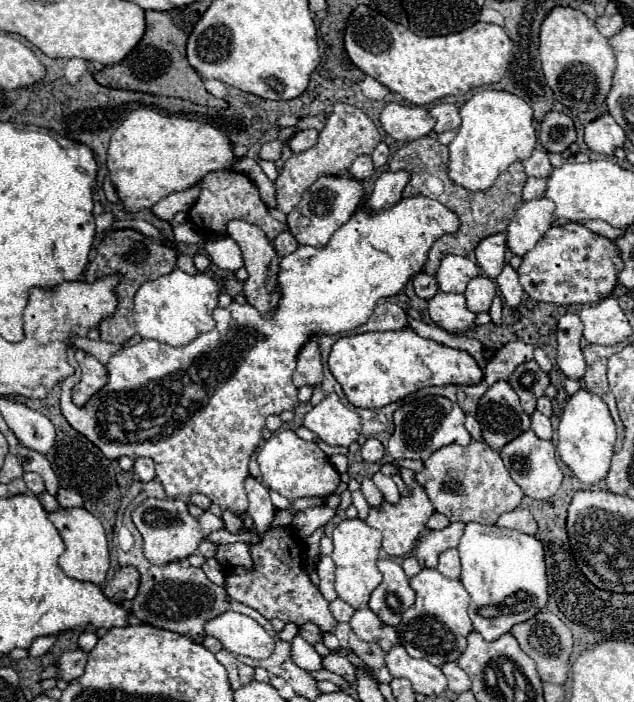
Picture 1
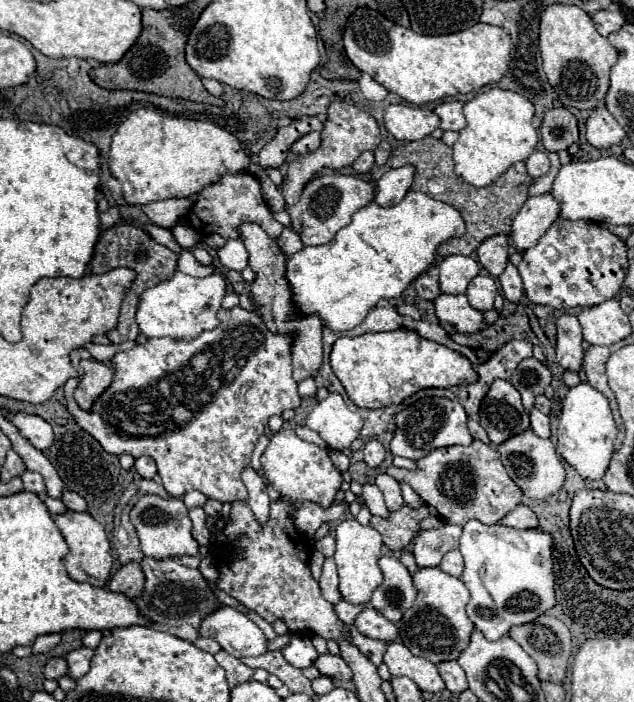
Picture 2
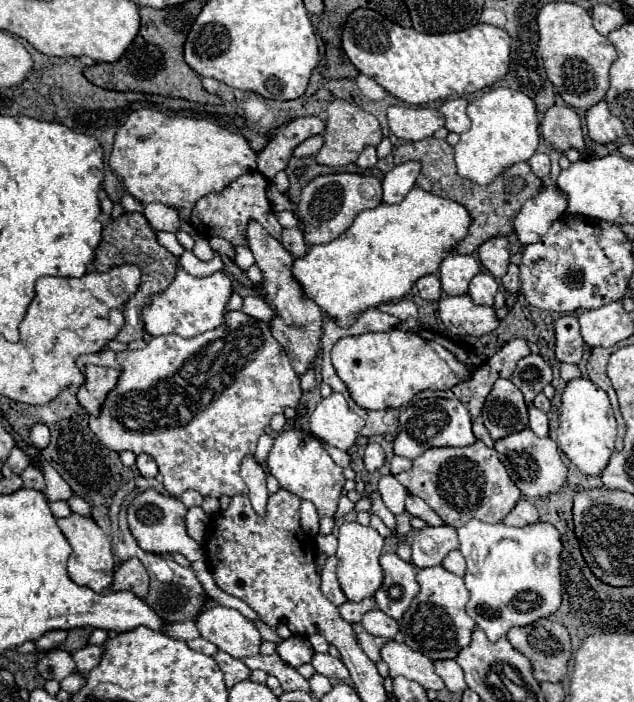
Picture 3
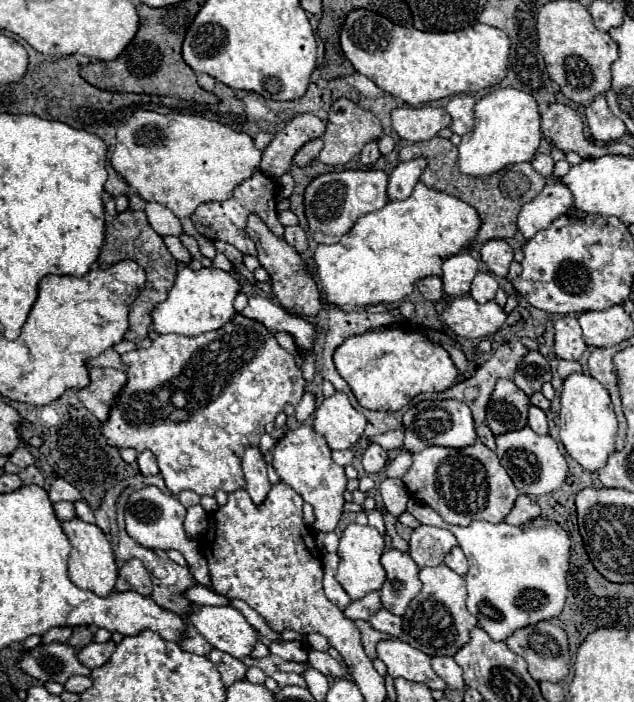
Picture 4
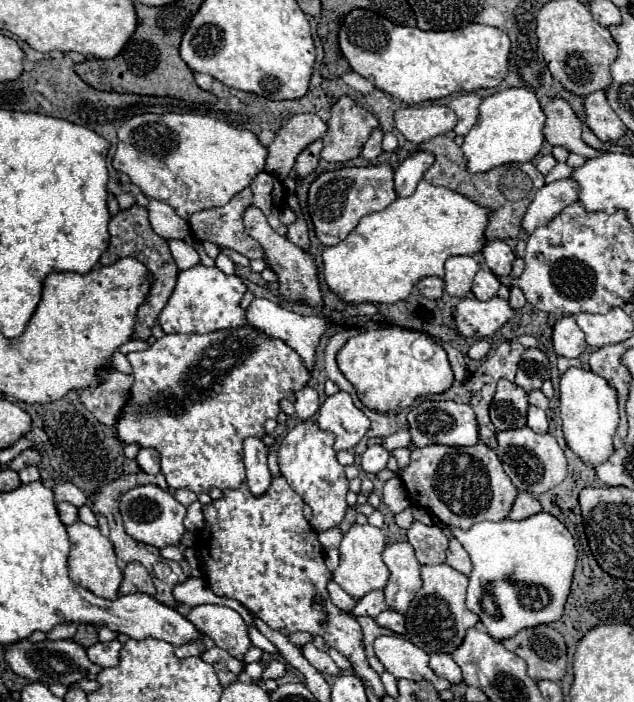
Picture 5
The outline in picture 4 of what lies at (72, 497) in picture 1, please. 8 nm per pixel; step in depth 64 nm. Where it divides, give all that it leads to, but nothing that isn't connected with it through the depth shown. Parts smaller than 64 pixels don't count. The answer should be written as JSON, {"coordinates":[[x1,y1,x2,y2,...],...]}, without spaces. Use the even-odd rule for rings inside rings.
{"coordinates":[[78,500,78,502,74,502,74,508,76,508,76,516,80,518,80,520,84,520,84,522,94,522,94,512,90,510,90,506,86,504,86,502,82,502,82,500]]}

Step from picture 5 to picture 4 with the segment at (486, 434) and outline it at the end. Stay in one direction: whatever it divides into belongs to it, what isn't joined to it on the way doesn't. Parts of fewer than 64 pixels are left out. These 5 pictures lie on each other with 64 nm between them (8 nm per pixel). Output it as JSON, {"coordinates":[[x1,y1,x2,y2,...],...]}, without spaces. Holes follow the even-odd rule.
{"coordinates":[[480,422,480,424,476,424,476,434,478,434,478,440,482,442,482,444,486,444,488,448,496,448,496,444,494,444,494,434,490,432,490,428,484,424,484,422]]}

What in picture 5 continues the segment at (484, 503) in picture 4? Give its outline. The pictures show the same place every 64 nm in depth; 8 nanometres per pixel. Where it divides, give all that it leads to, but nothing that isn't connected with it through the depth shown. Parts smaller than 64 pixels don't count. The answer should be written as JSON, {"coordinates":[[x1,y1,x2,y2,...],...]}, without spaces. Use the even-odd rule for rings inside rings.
{"coordinates":[[482,442,470,448,452,448,442,444,412,448,412,462,404,470,402,482,414,504,434,512,442,524,464,530,482,520,504,520,518,494,496,452]]}

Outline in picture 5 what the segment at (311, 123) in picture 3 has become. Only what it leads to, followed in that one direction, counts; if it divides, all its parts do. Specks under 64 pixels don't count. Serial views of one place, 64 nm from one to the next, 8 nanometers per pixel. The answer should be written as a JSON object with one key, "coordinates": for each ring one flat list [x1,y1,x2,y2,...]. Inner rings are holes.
{"coordinates":[[294,114,268,146,266,172,284,180,292,172,296,156,324,134,326,124,316,114]]}

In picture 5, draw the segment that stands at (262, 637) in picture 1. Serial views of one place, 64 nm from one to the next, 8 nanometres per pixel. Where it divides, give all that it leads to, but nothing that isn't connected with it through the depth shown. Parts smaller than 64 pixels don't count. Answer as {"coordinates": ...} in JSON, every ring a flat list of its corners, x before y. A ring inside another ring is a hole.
{"coordinates":[[202,604,202,606,194,606,186,618,218,648,226,650,238,660,242,660,248,648,252,646,246,622,232,608]]}

